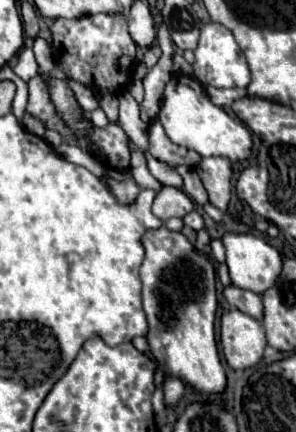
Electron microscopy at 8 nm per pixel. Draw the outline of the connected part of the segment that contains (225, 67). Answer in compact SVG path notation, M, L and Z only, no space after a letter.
M208 22L202 32L200 32L200 40L198 40L198 48L194 50L196 54L196 62L194 62L194 74L196 78L204 84L216 86L216 88L246 88L250 82L250 68L234 34L216 24L216 22Z

